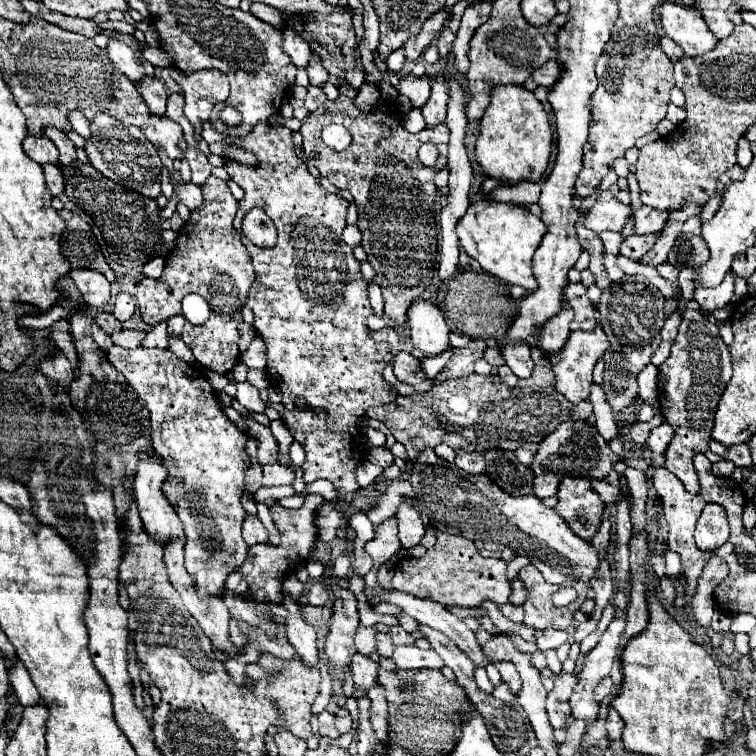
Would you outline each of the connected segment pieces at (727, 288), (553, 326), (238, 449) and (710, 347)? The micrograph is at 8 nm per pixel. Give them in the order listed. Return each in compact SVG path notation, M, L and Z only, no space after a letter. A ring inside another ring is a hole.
M728 272L728 276L724 278L724 282L720 286L716 286L716 288L700 288L698 286L694 290L692 300L698 302L698 306L700 306L702 312L712 314L714 310L724 308L730 302L732 294L734 294L734 274Z
M564 296L564 308L556 314L556 318L548 320L544 326L544 332L540 332L540 348L544 352L554 352L556 348L564 346L566 336L570 336L570 322L572 322L572 310Z
M112 346L106 352L108 360L114 364L118 372L122 372L128 384L146 400L150 410L152 422L152 446L156 456L164 462L168 470L168 480L162 486L162 494L176 510L178 518L186 530L186 546L184 546L184 560L186 570L196 578L196 592L202 600L210 596L220 596L224 590L226 578L236 572L246 560L248 544L242 540L242 522L244 522L244 508L240 498L244 494L244 474L250 466L250 458L246 454L246 440L248 436L232 424L232 420L218 408L216 394L204 374L174 356L170 350L162 348L120 348Z
M686 310L682 324L678 328L678 336L670 348L670 356L658 368L658 394L660 412L666 418L666 422L676 430L676 436L672 438L666 450L666 468L675 474L690 494L697 494L700 490L693 457L698 452L708 450L714 412L730 378L730 352L718 334L718 326L704 318L700 312Z

